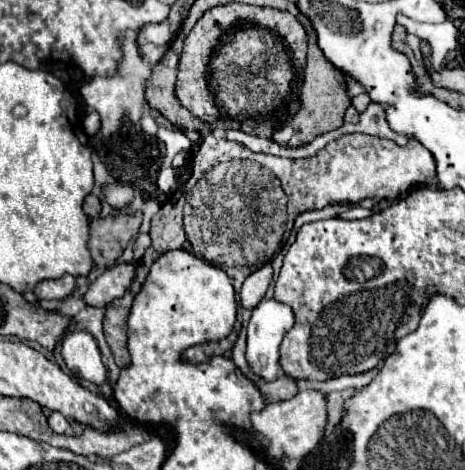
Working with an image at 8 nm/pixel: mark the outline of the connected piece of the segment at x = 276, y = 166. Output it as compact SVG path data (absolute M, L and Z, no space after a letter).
M208 134L198 152L194 154L194 174L190 182L194 184L204 172L220 162L228 162L232 158L254 160L266 166L280 182L288 196L288 222L290 230L296 216L308 210L320 210L328 204L358 204L364 198L398 198L410 186L422 186L434 180L436 166L432 154L416 140L410 140L404 148L394 144L392 140L368 138L366 134L344 134L338 140L330 142L322 152L304 160L288 160L270 154L254 154L238 142L230 142L224 138L216 138Z

